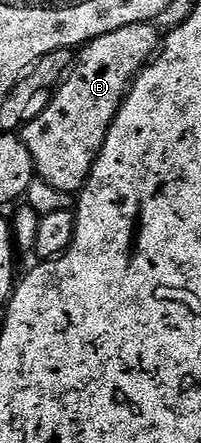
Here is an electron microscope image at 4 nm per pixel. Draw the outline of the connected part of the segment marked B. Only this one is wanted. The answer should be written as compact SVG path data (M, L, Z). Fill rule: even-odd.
M139 22L99 35L76 54L72 69L52 90L46 109L19 130L40 180L51 183L55 191L80 194L133 80L157 56L162 44L156 24Z

